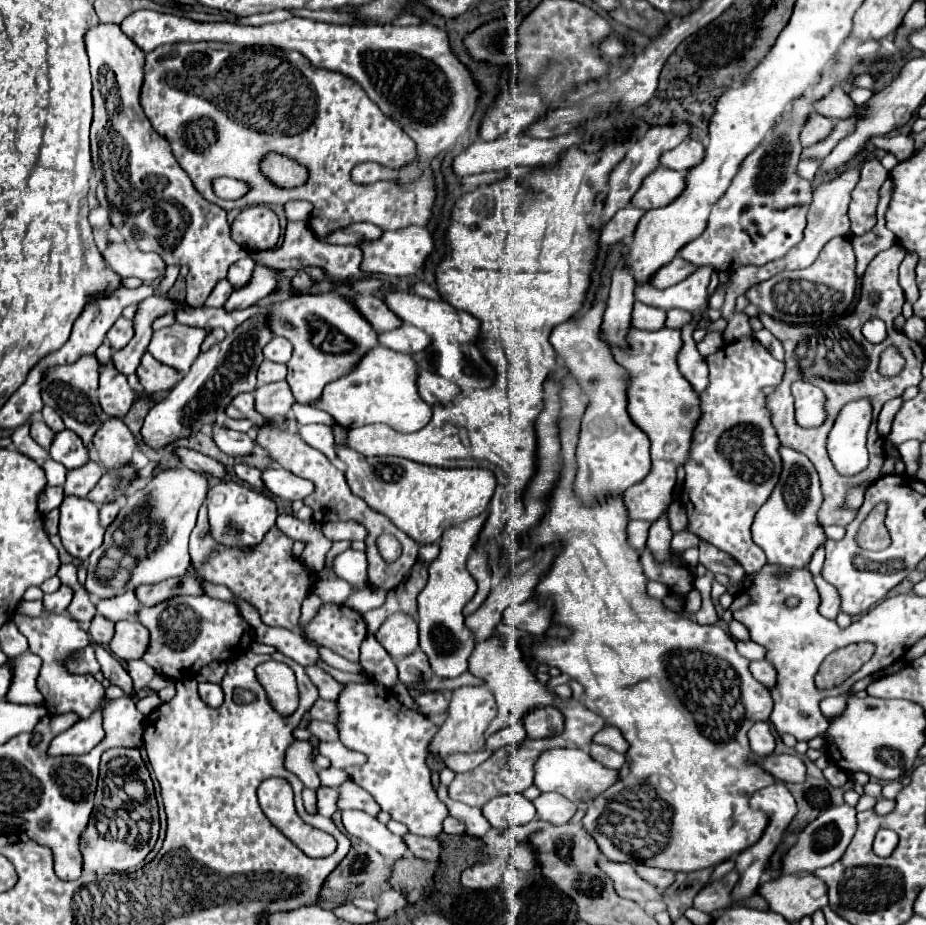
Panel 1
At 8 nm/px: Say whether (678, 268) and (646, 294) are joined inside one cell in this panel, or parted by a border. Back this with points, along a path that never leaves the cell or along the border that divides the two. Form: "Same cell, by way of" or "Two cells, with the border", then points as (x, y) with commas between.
Two cells, with the border (651, 283), (659, 289), (669, 288), (697, 272), (697, 267)

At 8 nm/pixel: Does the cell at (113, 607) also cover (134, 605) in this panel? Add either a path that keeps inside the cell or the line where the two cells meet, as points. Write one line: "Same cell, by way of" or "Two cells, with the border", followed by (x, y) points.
Same cell, by way of (124, 607)

